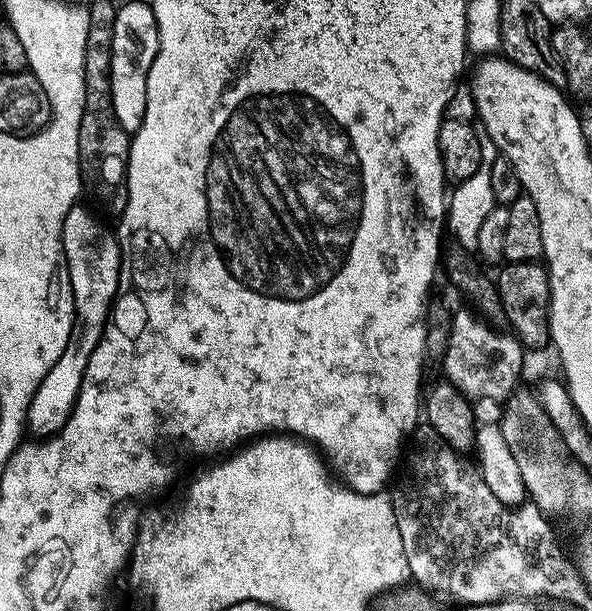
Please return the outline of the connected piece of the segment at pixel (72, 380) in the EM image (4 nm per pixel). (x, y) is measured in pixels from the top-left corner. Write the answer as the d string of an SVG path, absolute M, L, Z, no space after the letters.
M76 202L65 216L61 255L67 262L67 277L71 283L71 333L61 358L53 362L53 370L49 370L41 386L37 386L37 394L27 411L30 431L32 428L35 434L43 436L57 432L69 418L81 390L81 378L85 378L85 366L89 366L89 354L97 350L97 342L103 338L115 295L119 293L121 254L118 235L112 229L110 232L89 209L82 208L82 203Z

